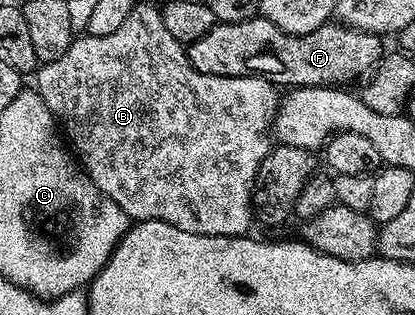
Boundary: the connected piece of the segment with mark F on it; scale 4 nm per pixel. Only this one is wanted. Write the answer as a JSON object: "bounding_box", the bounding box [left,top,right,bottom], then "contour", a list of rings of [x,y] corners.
{"bounding_box":[186,17,386,89],"contour":[[[253,17],[237,23],[217,22],[210,33],[187,44],[186,50],[188,63],[198,69],[198,73],[218,77],[263,75],[273,84],[291,89],[344,85],[347,79],[359,80],[380,62],[386,51],[384,43],[381,36],[360,31],[357,27],[346,27],[339,21],[326,22],[305,35],[291,35],[278,29],[278,25],[268,19]]]}

